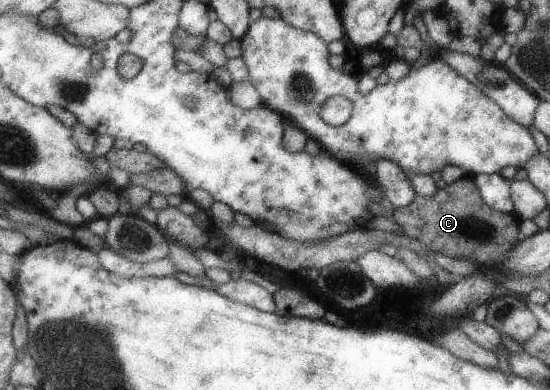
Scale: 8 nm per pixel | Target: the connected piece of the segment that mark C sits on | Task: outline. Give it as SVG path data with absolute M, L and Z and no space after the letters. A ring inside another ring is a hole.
M466 175L438 188L432 195L415 195L409 204L394 208L392 217L405 235L420 240L428 249L443 253L445 256L480 260L483 264L500 263L512 246L521 239L515 220L518 218L516 214L500 213L489 208L482 202L474 180Z

